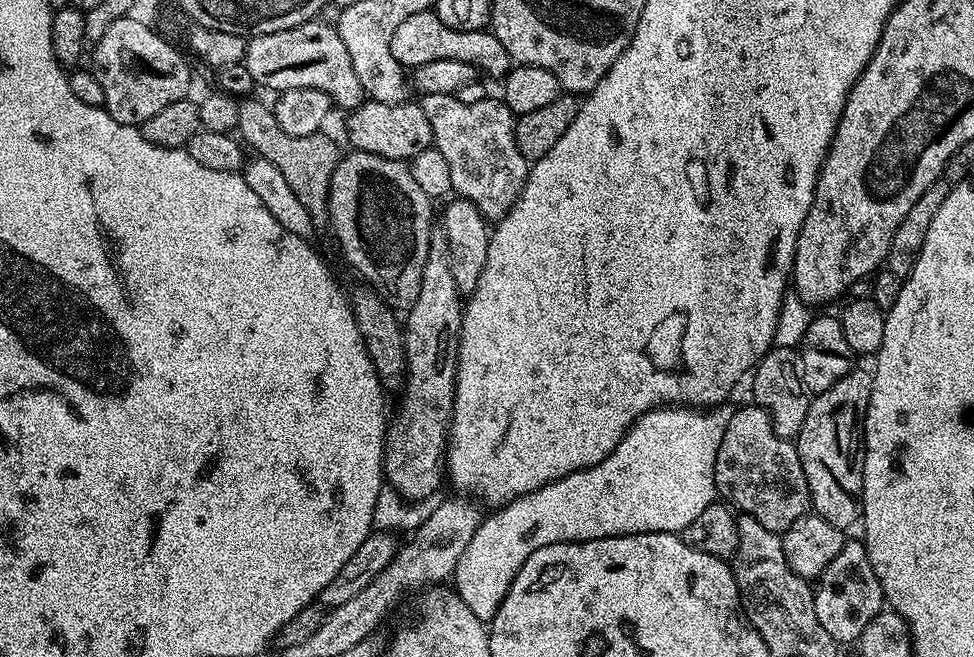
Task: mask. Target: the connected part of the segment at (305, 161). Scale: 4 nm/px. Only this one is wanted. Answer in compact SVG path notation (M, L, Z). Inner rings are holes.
M248 98L240 104L236 123L239 139L251 151L253 148L256 156L266 158L266 162L274 162L274 166L278 166L278 170L281 172L282 178L286 178L290 190L294 190L294 194L298 194L298 202L302 202L302 206L306 206L306 210L312 216L313 225L327 225L328 191L336 163L340 161L342 155L341 149L336 149L335 142L330 137L324 136L323 131L301 136L286 134L278 126L276 115L272 113L271 107L256 99Z

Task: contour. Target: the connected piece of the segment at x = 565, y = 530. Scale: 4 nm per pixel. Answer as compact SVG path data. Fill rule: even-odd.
M665 406L652 408L646 414L642 414L636 419L636 423L624 433L623 438L618 442L618 446L602 462L558 478L530 494L518 496L515 500L511 500L509 504L497 507L493 511L496 512L493 516L485 515L481 519L474 538L470 538L470 546L466 546L466 550L462 550L462 558L458 558L458 566L454 573L454 581L456 580L454 591L462 598L462 602L466 602L466 606L470 606L470 610L479 620L490 622L494 618L494 614L498 614L498 606L502 606L502 598L506 598L506 594L510 590L518 570L522 570L526 558L530 558L530 554L534 554L534 550L538 550L542 546L570 544L574 540L597 540L598 538L610 538L611 536L629 536L639 532L683 533L684 528L690 526L690 522L694 522L694 518L698 518L698 514L702 514L702 510L706 510L706 506L717 503L718 493L716 479L714 478L714 462L718 458L718 446L722 446L722 434L726 434L726 426L730 422L732 414L733 409L728 408L728 406L713 406L705 409L691 406Z

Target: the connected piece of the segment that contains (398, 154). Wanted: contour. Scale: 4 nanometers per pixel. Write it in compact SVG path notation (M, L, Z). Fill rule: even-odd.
M365 99L356 108L347 113L348 121L344 132L348 135L351 147L358 152L378 154L382 158L394 158L411 162L422 150L433 147L430 118L420 109L419 103L401 102L387 104L377 100Z

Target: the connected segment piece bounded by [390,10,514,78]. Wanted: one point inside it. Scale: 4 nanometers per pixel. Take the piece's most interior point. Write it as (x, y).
(423, 38)

